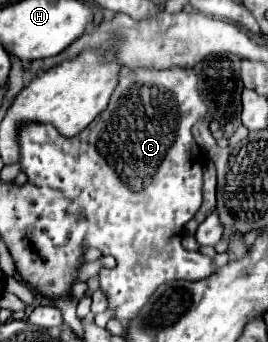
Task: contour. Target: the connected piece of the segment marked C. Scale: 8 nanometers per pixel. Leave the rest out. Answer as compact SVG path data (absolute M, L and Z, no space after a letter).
M174 66L174 68L166 68L166 70L152 70L152 68L124 68L120 72L120 86L116 88L116 92L112 94L112 100L108 104L108 108L80 134L72 136L72 138L66 138L62 134L58 134L58 130L54 130L52 124L40 124L40 122L26 122L26 124L20 124L18 126L18 146L20 146L20 170L28 176L28 184L34 184L34 186L48 186L52 190L60 190L64 196L70 196L70 198L78 198L78 210L84 218L84 228L86 228L86 234L84 234L84 240L82 240L82 246L84 248L98 248L102 252L102 256L114 256L116 258L116 268L102 268L98 272L100 276L100 290L104 292L104 296L108 298L108 308L114 312L112 318L124 322L124 324L130 324L138 318L140 310L144 308L144 304L148 302L148 298L152 296L152 292L156 292L156 288L164 282L170 282L170 280L190 280L190 282L198 282L198 280L204 280L208 276L212 276L218 266L214 264L212 258L200 254L200 252L192 252L192 250L186 250L182 246L182 230L186 226L188 220L192 220L192 216L198 212L200 204L202 204L202 164L204 164L204 152L198 150L198 144L192 136L192 126L198 122L198 120L204 120L204 122L210 122L210 114L208 114L208 106L198 90L198 74L192 70L192 68L180 68L180 66Z

